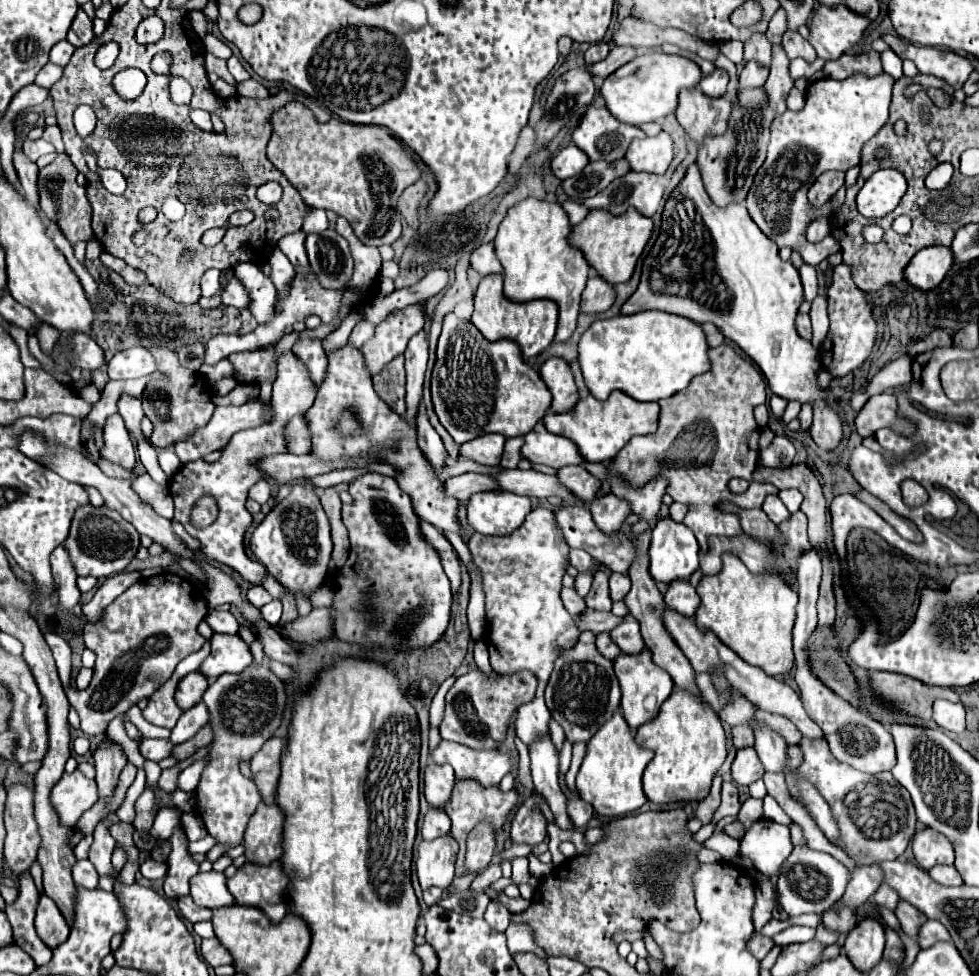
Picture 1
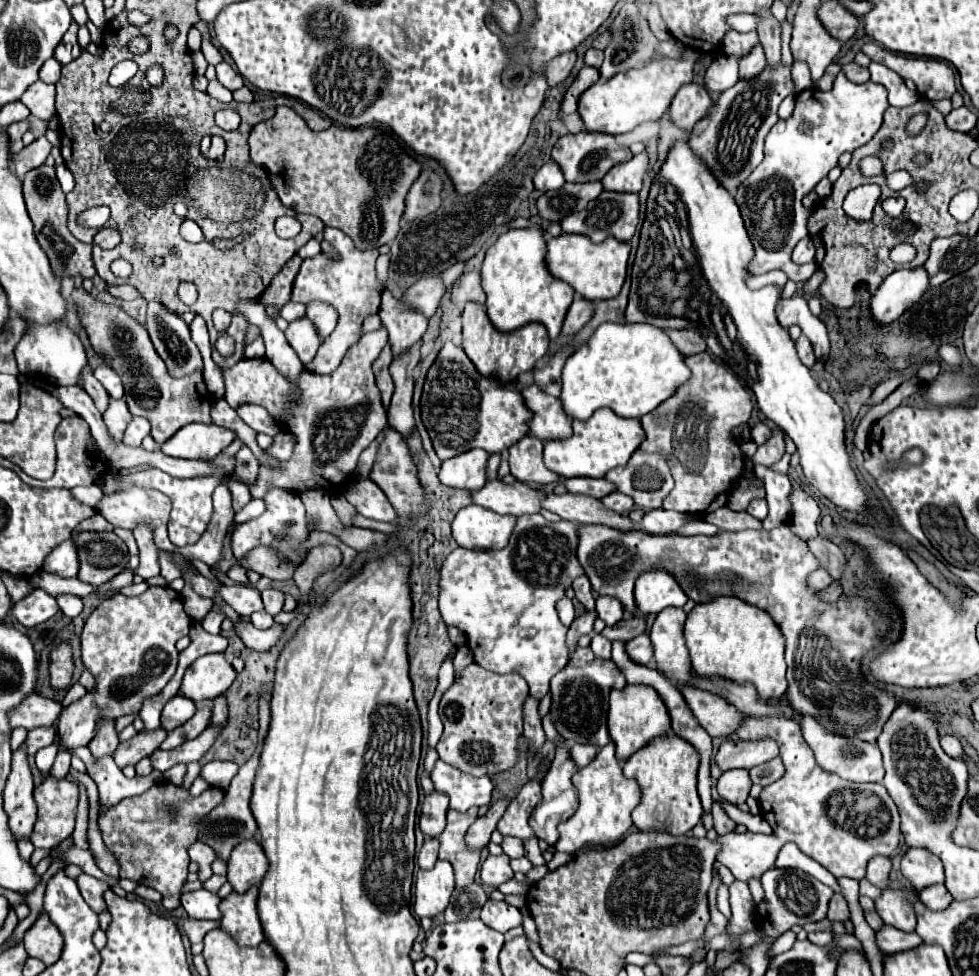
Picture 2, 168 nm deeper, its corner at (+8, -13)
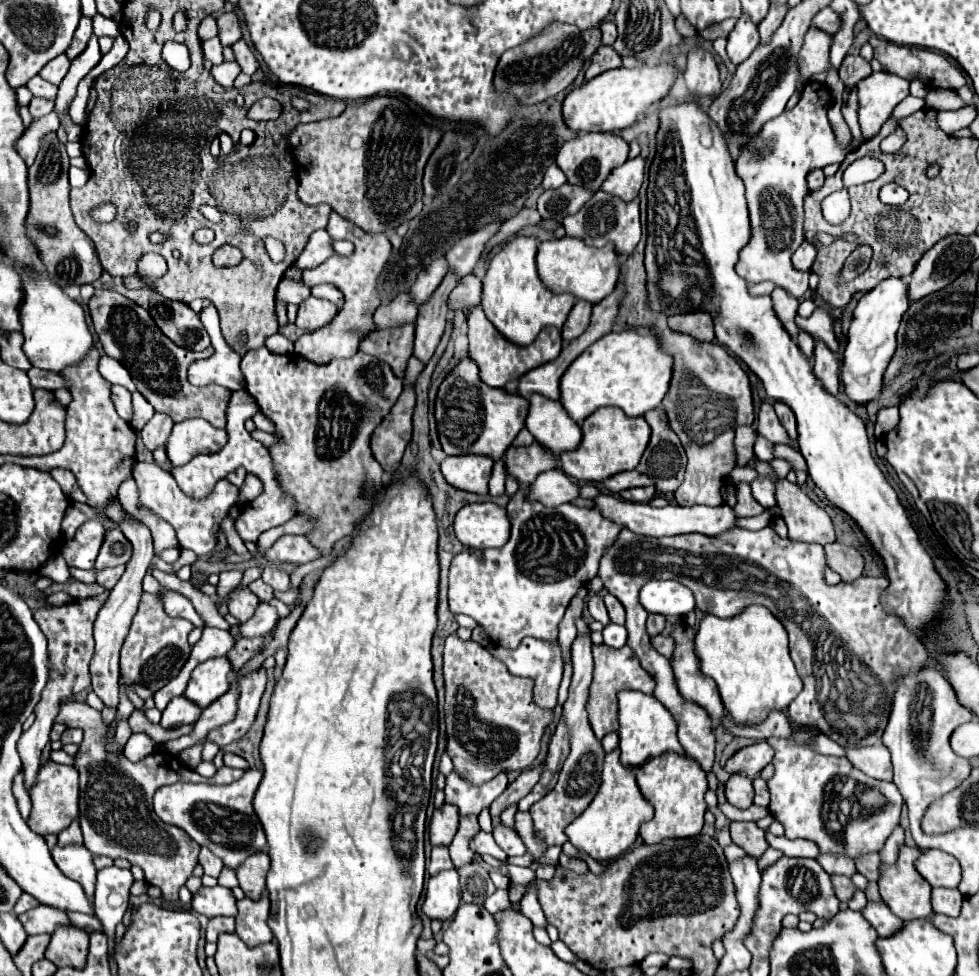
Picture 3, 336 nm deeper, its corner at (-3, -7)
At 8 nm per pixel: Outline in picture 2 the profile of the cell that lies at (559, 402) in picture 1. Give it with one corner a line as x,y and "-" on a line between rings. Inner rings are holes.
537,384
521,390
525,404
533,412
529,422
529,434
549,440
549,438
569,438
571,436
571,418
561,408
561,400
545,394

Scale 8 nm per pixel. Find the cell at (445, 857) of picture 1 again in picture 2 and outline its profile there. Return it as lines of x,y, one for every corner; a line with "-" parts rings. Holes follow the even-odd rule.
437,860
431,870
419,870
415,878
415,914
419,918
433,918
443,912
449,904
453,888
453,868
449,862

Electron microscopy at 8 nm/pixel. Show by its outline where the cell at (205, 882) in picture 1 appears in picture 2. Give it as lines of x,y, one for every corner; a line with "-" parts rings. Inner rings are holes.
205,888
185,892
181,896
181,906
185,908
187,916
195,920
219,920
221,918
221,912
217,908
219,902
221,898
215,892
209,892

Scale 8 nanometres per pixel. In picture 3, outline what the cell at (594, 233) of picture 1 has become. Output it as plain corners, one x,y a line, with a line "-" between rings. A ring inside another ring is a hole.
570,236
560,240
540,242
536,254
536,266
540,280
554,294
566,292
572,294
576,300
588,300
590,304
596,304
604,300
608,294
612,294
620,276
618,254
612,244
606,244
604,248
590,248
582,240
574,240

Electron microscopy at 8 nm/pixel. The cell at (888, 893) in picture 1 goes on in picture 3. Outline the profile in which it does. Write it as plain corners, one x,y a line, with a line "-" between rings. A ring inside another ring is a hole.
868,854
868,856
860,856
860,860
856,860
856,870
860,874
864,874
868,880
878,880
878,868
880,868
880,856

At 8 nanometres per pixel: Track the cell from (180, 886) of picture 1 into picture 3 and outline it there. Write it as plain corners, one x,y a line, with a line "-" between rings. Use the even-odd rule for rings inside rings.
64,702
60,706
60,714
56,718
62,724
74,726
74,728
82,728
86,734
86,752
78,752
74,756
74,768
80,772
80,828
84,834
84,846
94,854
94,856
110,856
110,858
126,858
132,864
140,866
146,874
146,882
152,886
158,886
162,890
162,898
168,902
176,902
178,900
178,890
180,886
186,884
186,880
192,876
194,866
198,864
198,852
200,846
178,826
172,824
164,824
156,818
154,810
152,810
152,796
154,792
164,786
164,784
174,784
174,782
206,782
206,784
230,784
238,778
242,778
242,774
246,770
232,770
222,766
216,776
212,778
204,778
200,774
196,774
194,770
186,768
184,764
180,764
180,760
168,752
154,752
148,754
146,758
142,758
140,762
130,762
124,756
124,750
120,750
118,754
112,754
106,750
106,744
114,742
114,732
110,732
110,724
106,724
102,720
102,714
94,708
90,708
88,704
82,702

